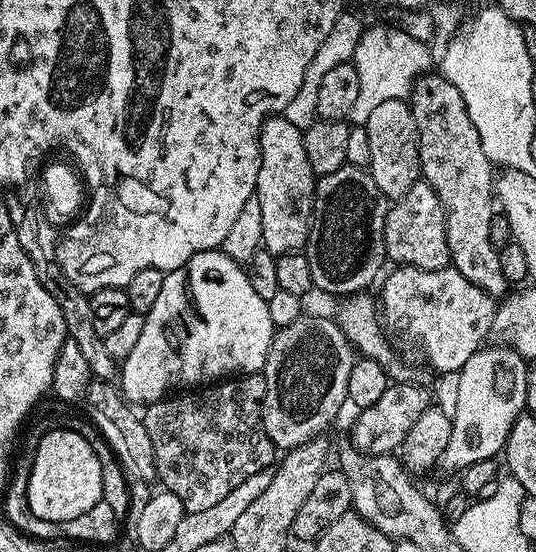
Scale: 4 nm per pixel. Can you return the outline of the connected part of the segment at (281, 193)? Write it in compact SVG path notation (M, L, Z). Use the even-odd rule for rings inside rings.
M283 114L265 119L261 128L261 161L255 193L263 218L264 251L276 257L287 256L290 252L301 252L309 243L317 182L318 177L307 162L307 150L303 150L302 129L291 126Z

